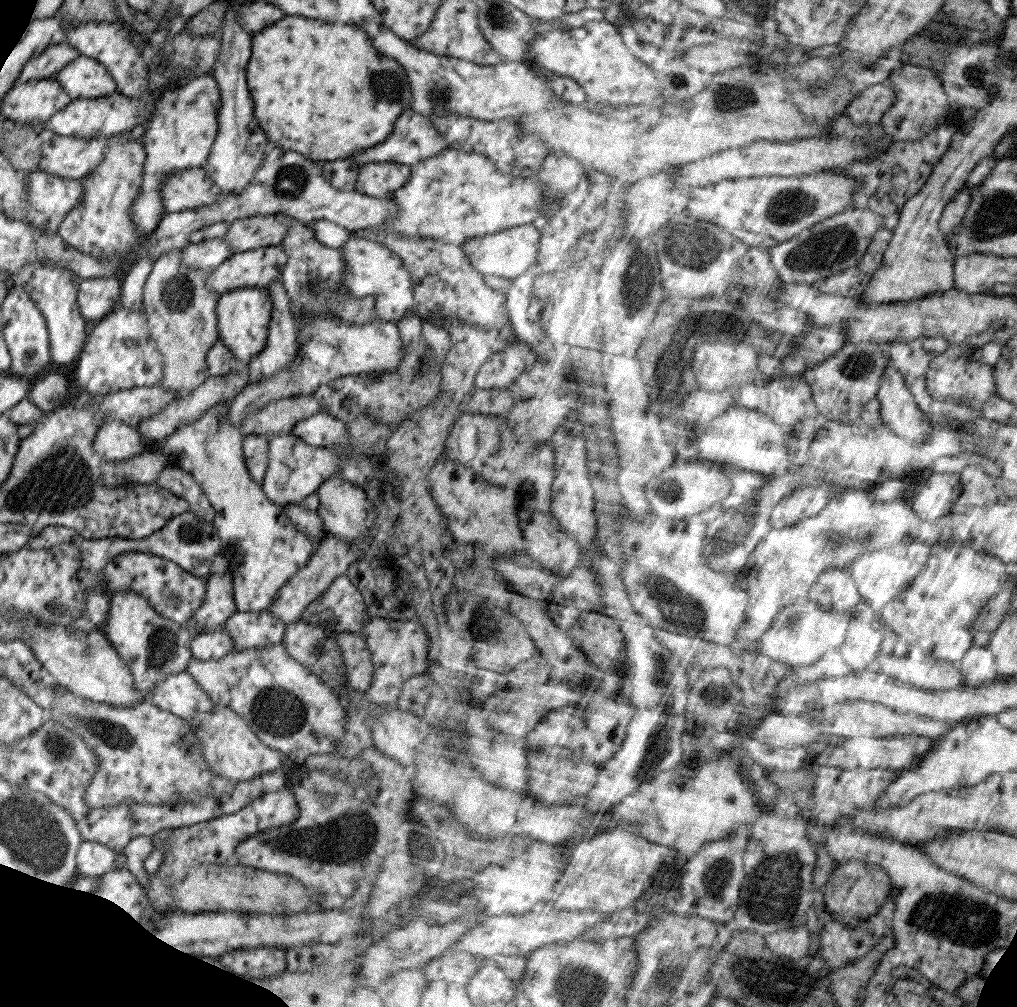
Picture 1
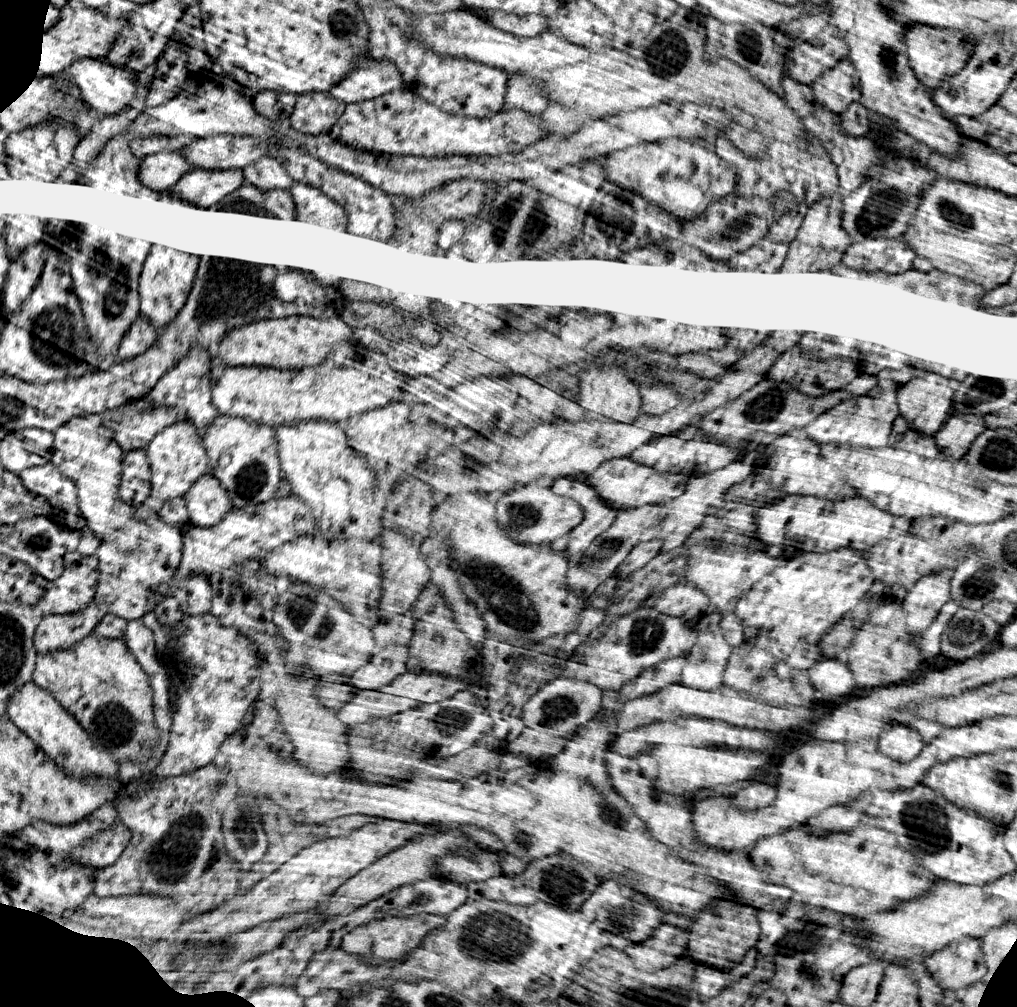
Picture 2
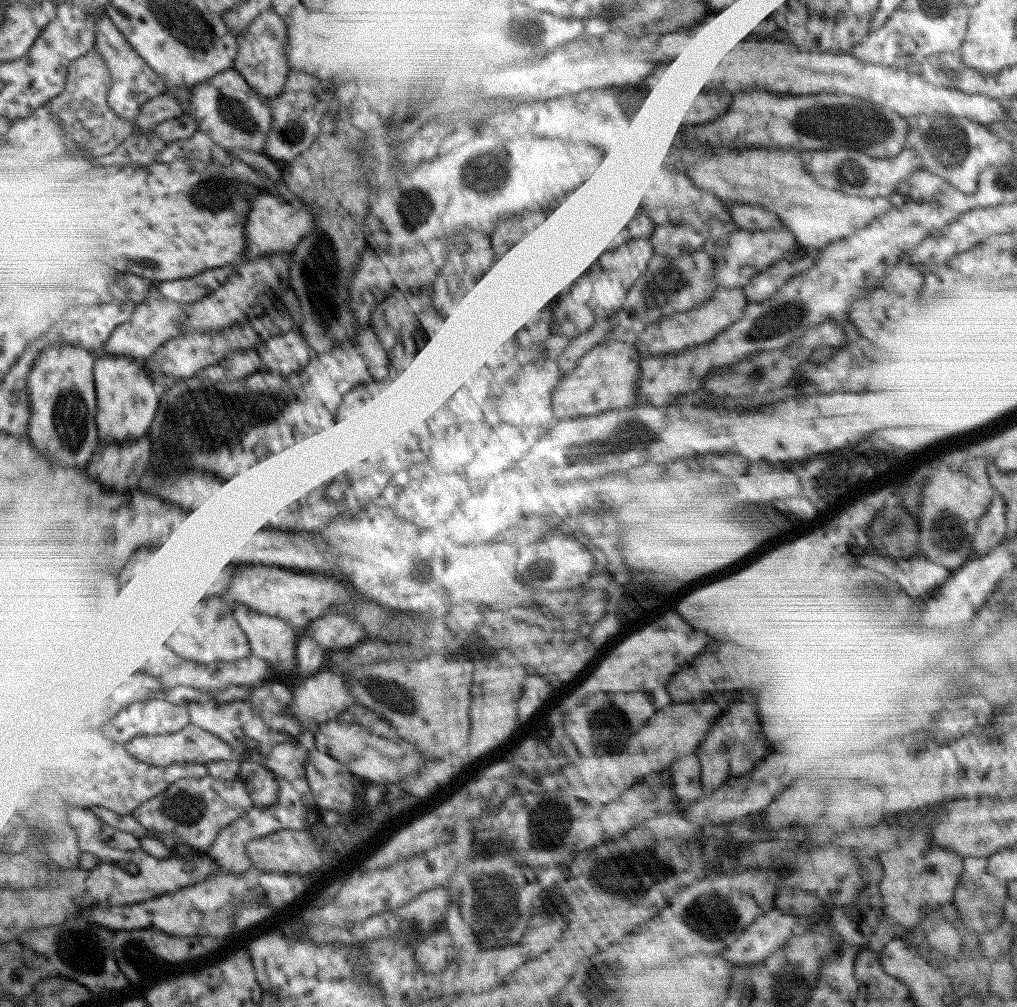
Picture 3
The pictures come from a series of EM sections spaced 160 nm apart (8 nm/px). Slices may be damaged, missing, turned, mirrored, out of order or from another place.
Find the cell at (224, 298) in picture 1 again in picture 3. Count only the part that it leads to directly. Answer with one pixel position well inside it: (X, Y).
(125, 395)

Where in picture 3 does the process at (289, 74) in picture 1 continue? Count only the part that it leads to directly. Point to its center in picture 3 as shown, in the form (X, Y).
(146, 222)

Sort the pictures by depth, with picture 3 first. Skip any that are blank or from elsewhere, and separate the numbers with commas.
3, 2, 1

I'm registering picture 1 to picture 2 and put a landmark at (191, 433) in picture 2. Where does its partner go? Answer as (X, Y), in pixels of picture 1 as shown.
(306, 434)

